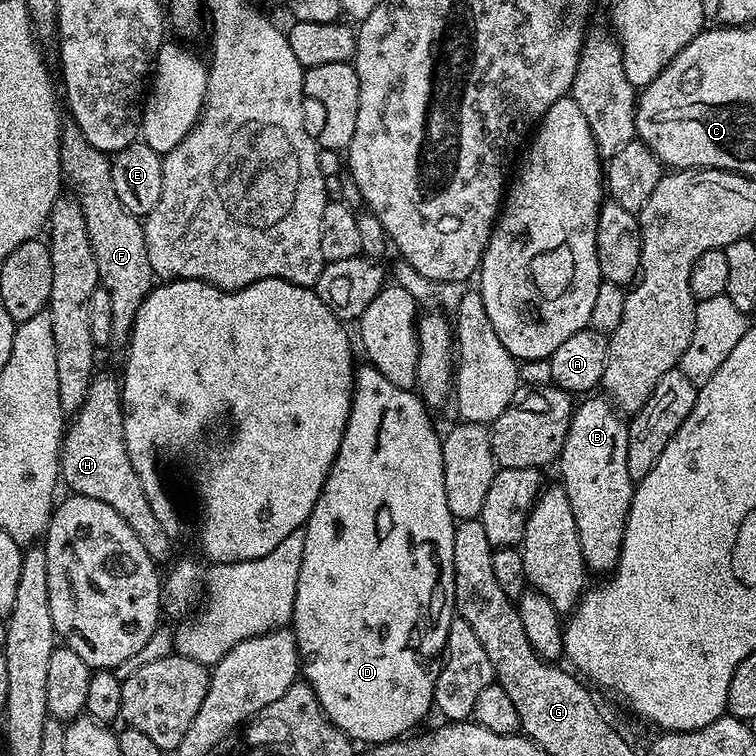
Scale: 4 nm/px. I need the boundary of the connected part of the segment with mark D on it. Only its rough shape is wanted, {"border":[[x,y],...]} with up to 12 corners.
{"border":[[357,367],[290,631],[353,742],[433,711],[442,436]]}

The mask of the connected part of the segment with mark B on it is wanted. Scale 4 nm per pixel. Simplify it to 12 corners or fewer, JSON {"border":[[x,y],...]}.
{"border":[[575,405],[558,457],[582,558],[611,573],[634,482],[628,425]]}

